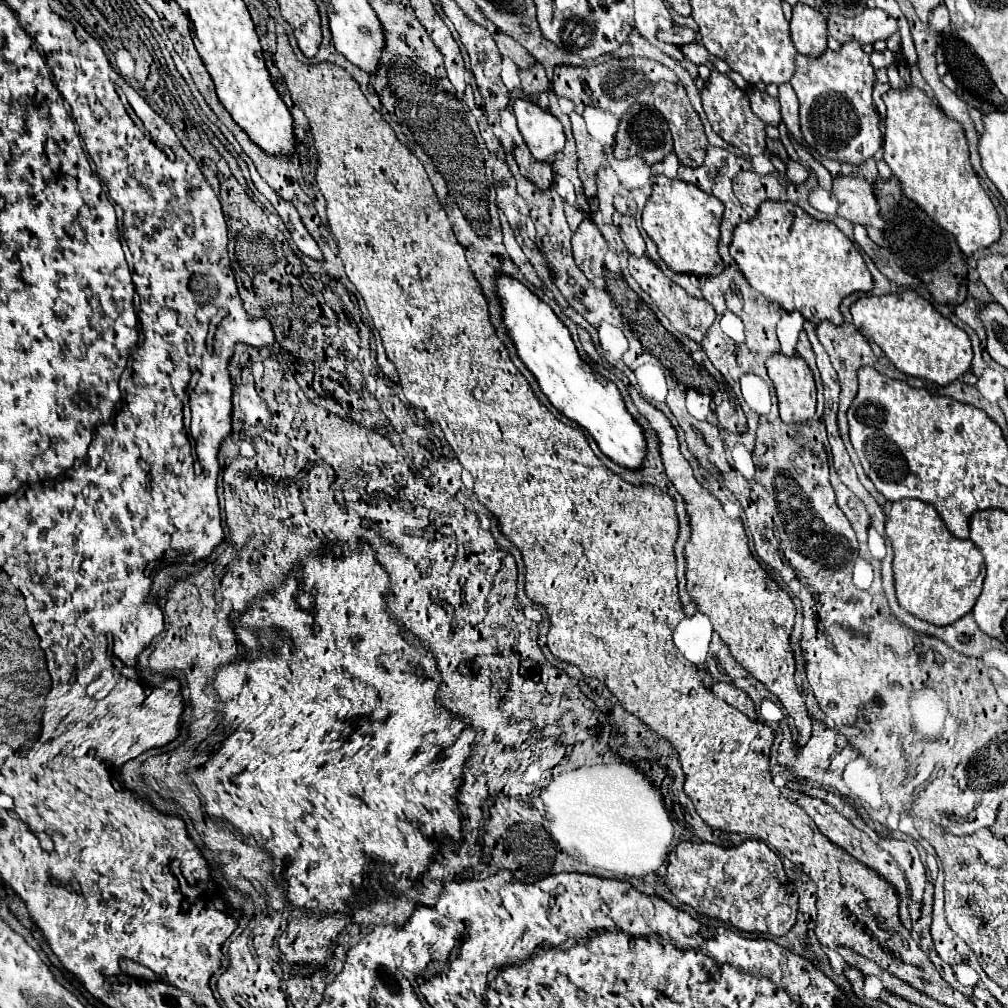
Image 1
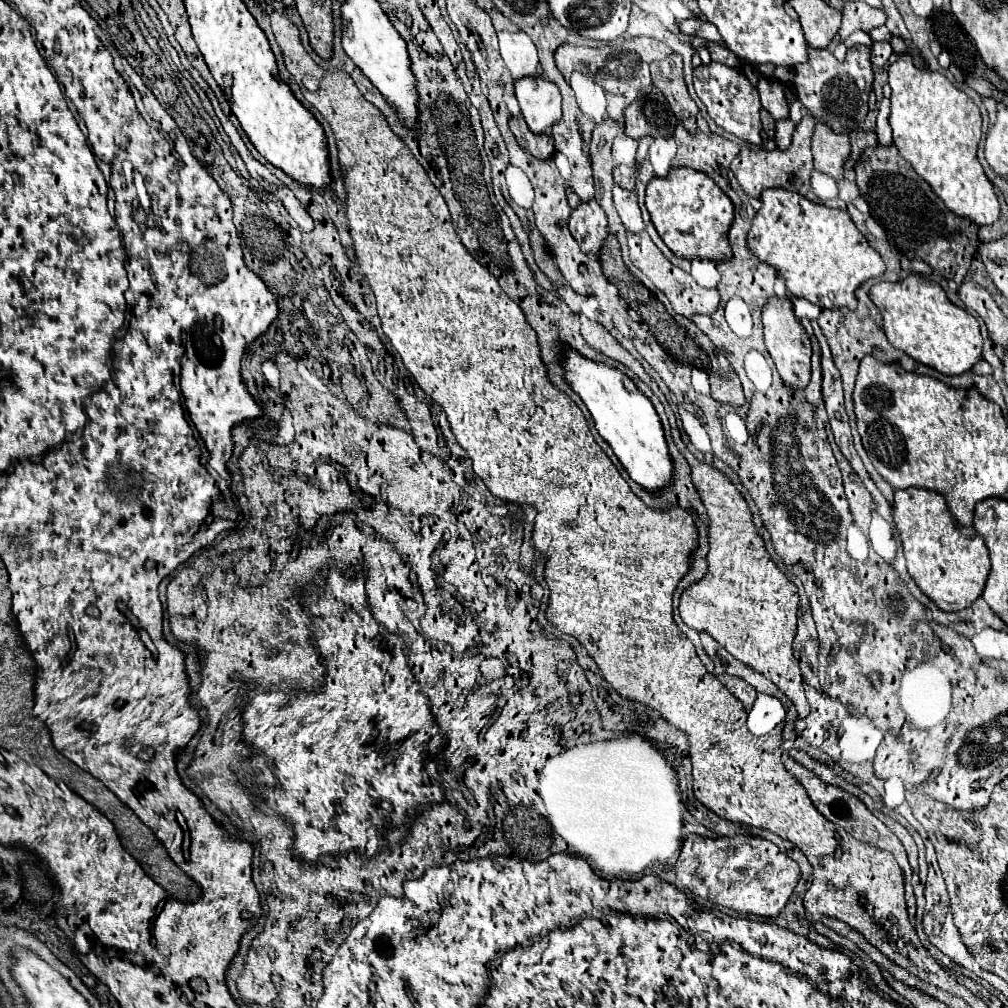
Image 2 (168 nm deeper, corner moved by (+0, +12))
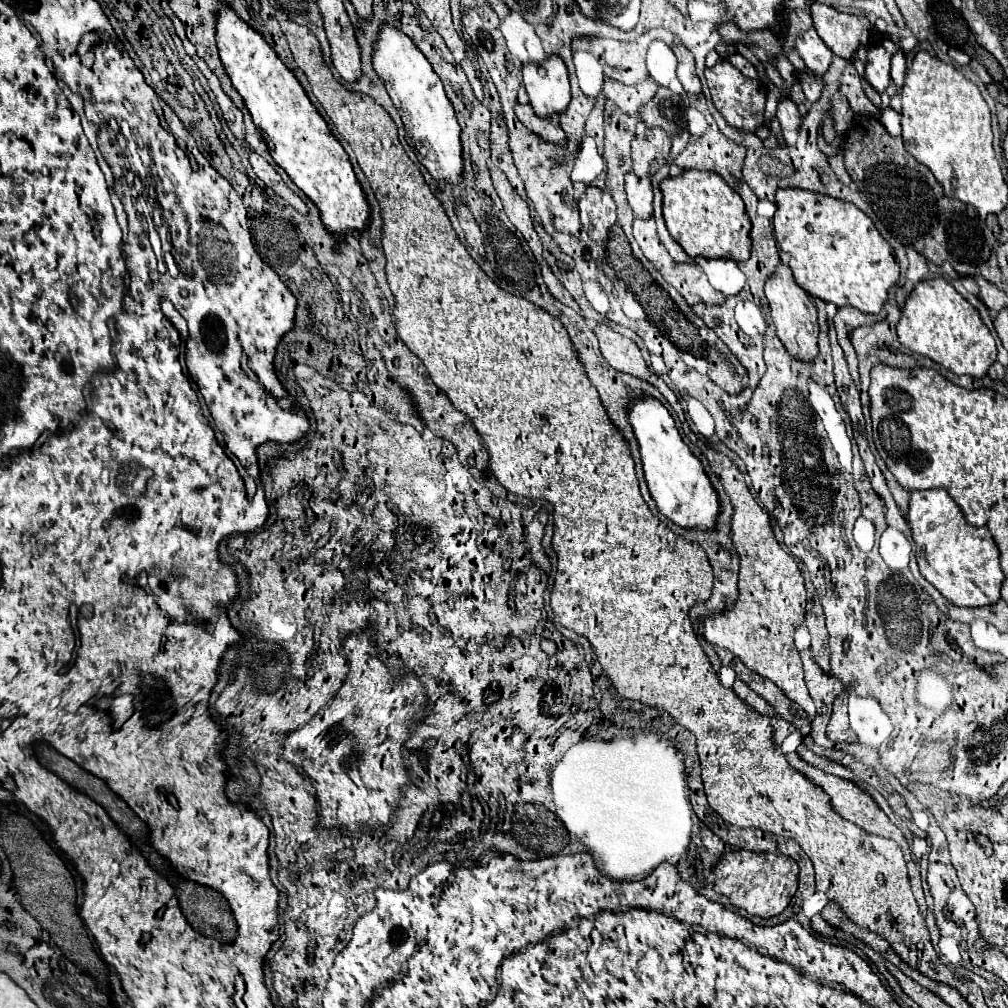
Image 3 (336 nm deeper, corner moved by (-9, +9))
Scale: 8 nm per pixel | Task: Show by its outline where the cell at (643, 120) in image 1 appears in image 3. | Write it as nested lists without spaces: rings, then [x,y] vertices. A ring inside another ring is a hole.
[[[660,87],[652,101],[640,107],[642,119],[648,127],[666,129],[668,135],[678,135],[686,129],[686,107],[680,95],[666,87]]]

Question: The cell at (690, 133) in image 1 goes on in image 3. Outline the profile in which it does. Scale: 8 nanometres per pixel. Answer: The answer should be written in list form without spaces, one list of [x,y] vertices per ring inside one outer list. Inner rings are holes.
[[[672,43],[670,47],[672,47],[674,55],[678,57],[678,71],[676,73],[678,73],[678,79],[680,79],[682,87],[684,87],[684,91],[698,95],[702,91],[702,87],[700,87],[700,79],[696,75],[692,53],[680,43]]]

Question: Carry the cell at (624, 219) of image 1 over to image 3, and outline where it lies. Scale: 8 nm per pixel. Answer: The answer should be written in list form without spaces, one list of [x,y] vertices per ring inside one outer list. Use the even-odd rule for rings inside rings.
[[[632,171],[626,173],[626,193],[628,193],[628,203],[630,203],[636,217],[650,217],[652,215],[650,175],[636,177]]]

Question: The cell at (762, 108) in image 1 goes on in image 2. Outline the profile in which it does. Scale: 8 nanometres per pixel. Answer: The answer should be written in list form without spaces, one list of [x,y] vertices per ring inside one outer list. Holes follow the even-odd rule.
[[[759,76],[757,80],[757,90],[761,94],[761,104],[763,108],[775,118],[775,120],[781,120],[781,118],[787,118],[789,116],[789,102],[785,98],[785,90],[783,90],[783,84],[775,78],[765,78],[765,76]]]

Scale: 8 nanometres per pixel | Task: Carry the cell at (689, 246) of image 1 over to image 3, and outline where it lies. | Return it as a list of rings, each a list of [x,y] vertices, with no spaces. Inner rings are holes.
[[[684,171],[678,177],[666,177],[660,183],[664,195],[664,221],[670,235],[690,257],[726,257],[744,261],[750,257],[752,223],[744,211],[744,201],[726,181],[712,171]]]

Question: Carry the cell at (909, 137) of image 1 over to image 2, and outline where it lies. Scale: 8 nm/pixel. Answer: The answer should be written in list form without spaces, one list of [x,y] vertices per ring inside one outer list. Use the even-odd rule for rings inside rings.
[[[909,54],[899,56],[895,64],[887,68],[891,86],[891,114],[889,124],[893,128],[893,144],[899,154],[915,168],[915,172],[933,188],[933,192],[945,202],[945,206],[963,218],[973,220],[979,228],[991,226],[999,220],[999,200],[995,196],[993,184],[987,180],[981,164],[977,162],[977,144],[981,138],[981,112],[973,100],[957,90],[941,72],[931,72],[929,68],[915,68]]]

